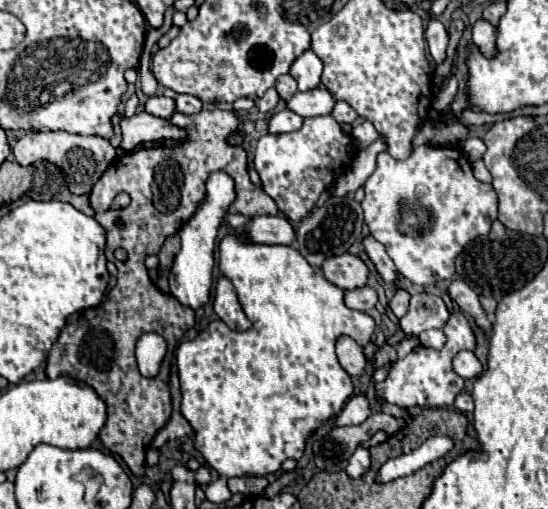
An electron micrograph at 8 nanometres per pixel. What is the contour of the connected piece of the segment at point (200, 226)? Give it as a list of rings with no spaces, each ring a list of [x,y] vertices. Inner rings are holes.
[[[213,171],[205,183],[205,199],[197,207],[195,215],[179,229],[181,237],[181,251],[173,261],[173,269],[169,275],[169,291],[171,295],[185,307],[199,309],[209,301],[209,291],[213,283],[213,249],[217,239],[217,229],[223,223],[223,217],[229,209],[229,205],[235,201],[235,181],[225,171]]]

